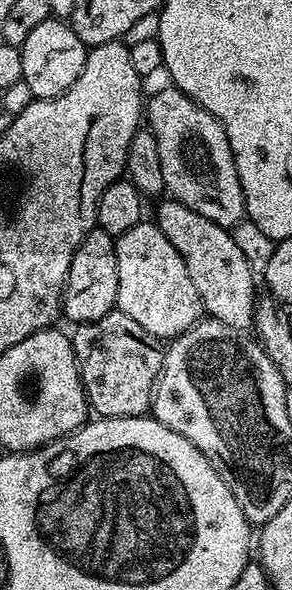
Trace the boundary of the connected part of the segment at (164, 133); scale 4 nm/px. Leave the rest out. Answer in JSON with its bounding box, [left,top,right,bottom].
[147,90,246,228]

